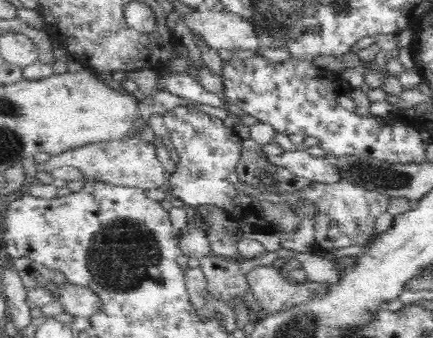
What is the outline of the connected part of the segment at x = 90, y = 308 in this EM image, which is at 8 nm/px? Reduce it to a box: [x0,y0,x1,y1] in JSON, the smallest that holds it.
[57,282,99,319]

